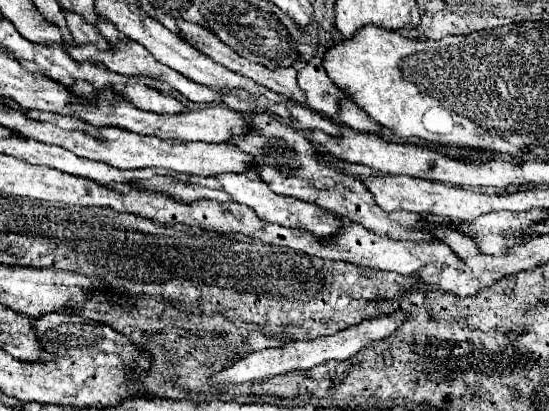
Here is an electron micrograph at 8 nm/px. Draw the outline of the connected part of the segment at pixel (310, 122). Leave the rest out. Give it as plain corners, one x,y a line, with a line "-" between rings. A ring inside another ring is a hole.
291,104
291,114
293,114
293,118
295,118
295,122
285,122
285,124
289,124
289,126
293,126
293,128
297,128
297,130
313,130
313,128
317,128
317,130
323,130
323,132
327,132
327,134
339,134
339,128
337,126
333,126
327,118
323,118
319,112
315,112
315,110
311,110
311,108
307,108
307,106
301,106
301,104

